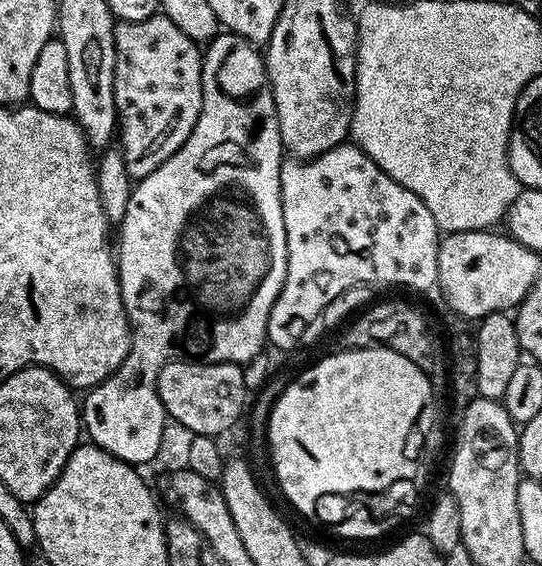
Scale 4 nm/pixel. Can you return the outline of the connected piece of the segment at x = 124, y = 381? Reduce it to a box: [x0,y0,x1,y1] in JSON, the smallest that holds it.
[80,32,287,467]

